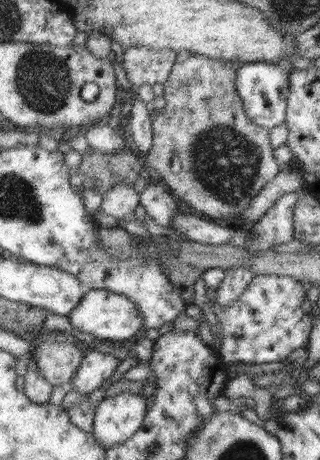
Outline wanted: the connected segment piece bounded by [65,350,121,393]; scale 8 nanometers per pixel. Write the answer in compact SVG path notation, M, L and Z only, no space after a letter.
M87 350L72 381L65 388L91 393L115 372L120 363L120 360L112 354Z

